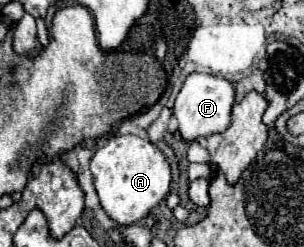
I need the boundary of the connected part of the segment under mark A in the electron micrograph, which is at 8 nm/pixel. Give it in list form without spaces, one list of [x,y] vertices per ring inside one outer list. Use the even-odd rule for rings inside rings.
[[[115,135],[91,157],[91,175],[103,211],[117,225],[133,225],[145,219],[169,193],[171,167],[149,139],[139,135]]]

